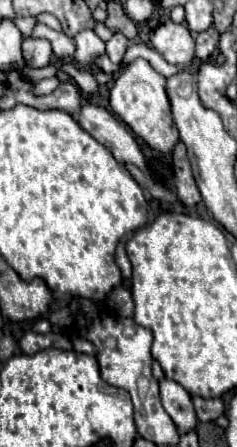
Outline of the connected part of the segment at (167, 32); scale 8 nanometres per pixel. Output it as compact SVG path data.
M167 20L151 34L151 46L171 64L185 68L195 56L195 40L187 26Z

